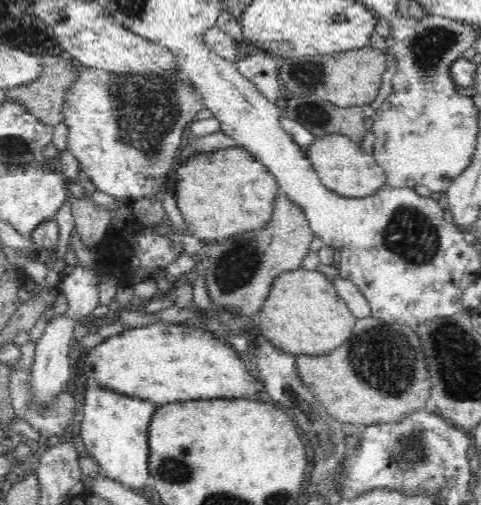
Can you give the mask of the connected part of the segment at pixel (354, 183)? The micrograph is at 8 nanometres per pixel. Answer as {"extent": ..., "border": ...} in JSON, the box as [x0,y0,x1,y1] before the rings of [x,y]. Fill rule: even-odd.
{"extent":[304,134,386,198],"border":[[[345,134],[318,135],[313,142],[305,148],[304,154],[323,186],[346,198],[364,198],[365,195],[373,195],[386,185],[385,173],[377,164],[371,151],[366,152],[362,145],[353,142]]]}

